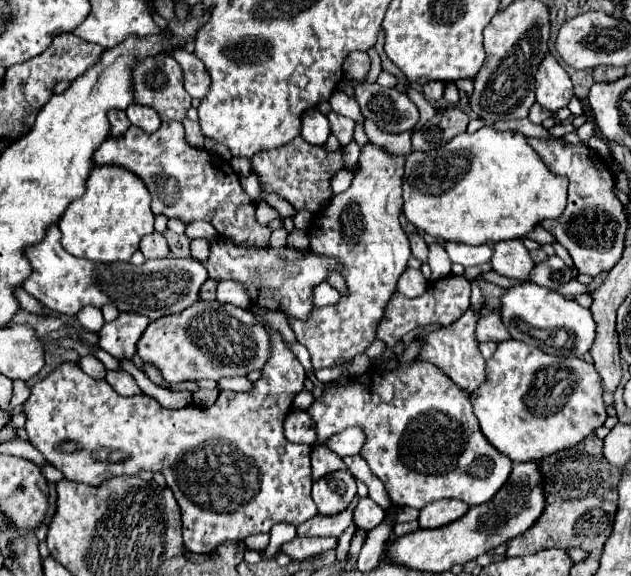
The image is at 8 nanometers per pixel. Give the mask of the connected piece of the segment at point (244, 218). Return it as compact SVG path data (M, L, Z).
M162 123L154 133L130 127L122 137L108 137L100 149L96 149L92 161L94 165L124 167L140 177L152 195L154 215L176 217L184 223L208 221L220 237L230 237L230 241L238 241L238 245L258 245L258 249L268 245L270 229L256 223L252 199L242 191L240 179L230 163L206 149L188 145L184 141L182 123Z

